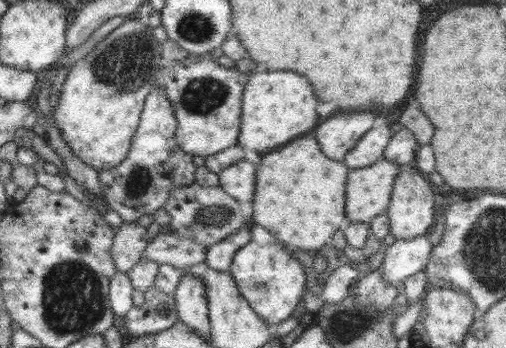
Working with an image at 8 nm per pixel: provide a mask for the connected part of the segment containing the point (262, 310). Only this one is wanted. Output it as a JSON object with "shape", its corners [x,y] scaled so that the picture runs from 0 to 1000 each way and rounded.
{"shape":[[[496,690],[464,724],[451,779],[496,888],[530,934],[571,914],[605,830],[599,764],[551,701],[512,704]]]}

